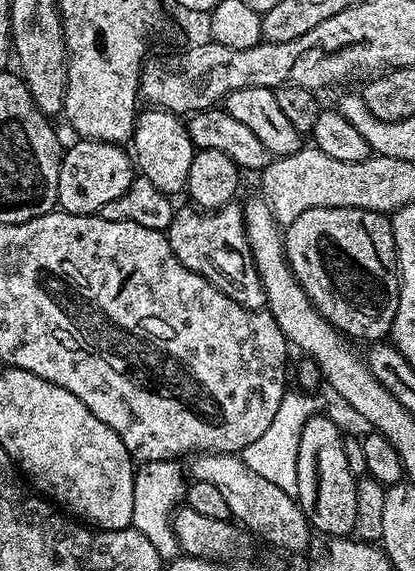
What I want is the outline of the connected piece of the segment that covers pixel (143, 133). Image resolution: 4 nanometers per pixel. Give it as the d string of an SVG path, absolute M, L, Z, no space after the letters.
M145 107L136 117L136 129L132 131L130 152L134 157L139 175L150 178L158 190L169 194L183 193L188 187L190 162L192 161L192 139L185 121L175 112L164 108Z

